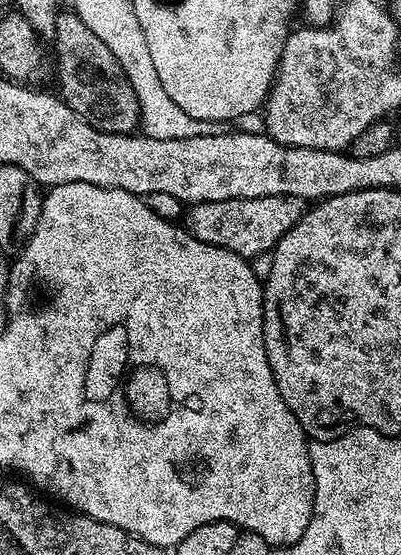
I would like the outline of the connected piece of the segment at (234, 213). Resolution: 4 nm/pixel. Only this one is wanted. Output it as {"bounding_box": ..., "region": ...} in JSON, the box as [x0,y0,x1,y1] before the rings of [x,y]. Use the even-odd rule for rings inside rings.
{"bounding_box":[183,195,302,260],"region":[[[286,195],[255,197],[254,199],[228,199],[194,203],[183,220],[185,230],[207,245],[227,249],[244,259],[256,260],[256,255],[272,252],[277,242],[301,220],[302,200]]]}

